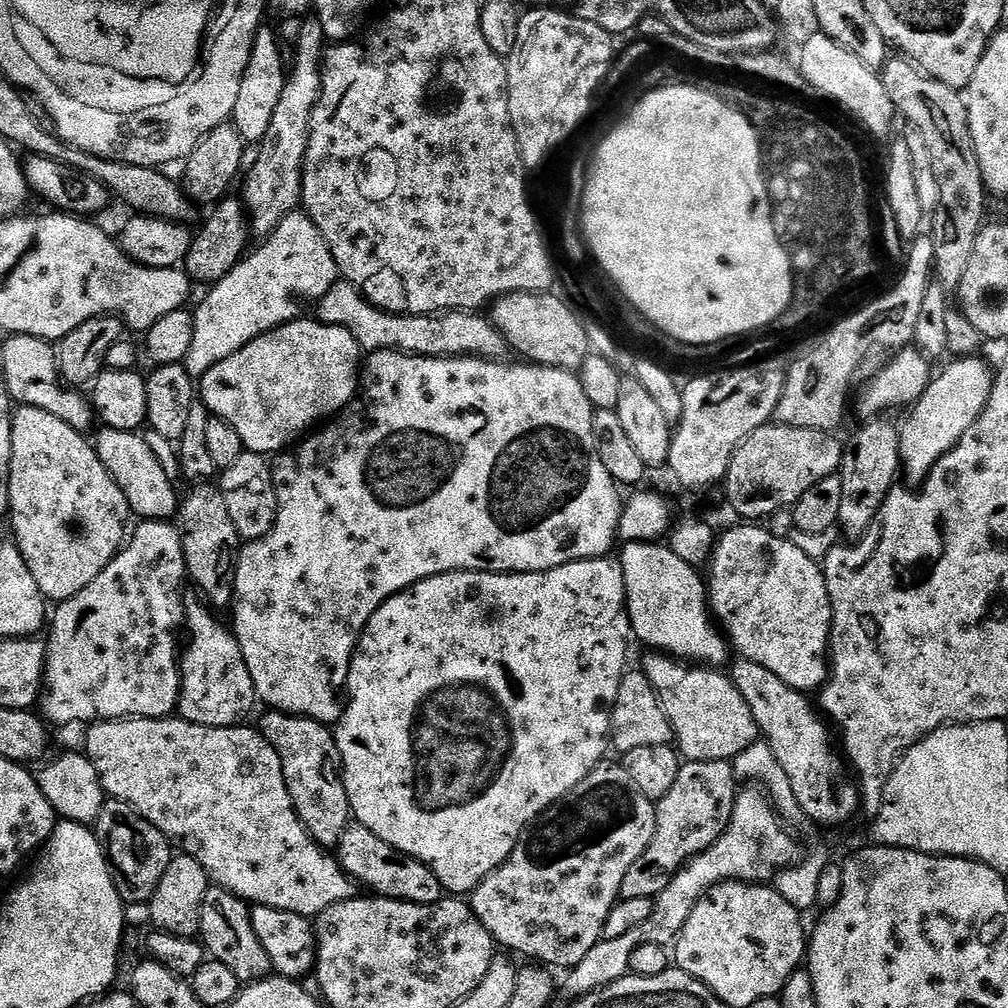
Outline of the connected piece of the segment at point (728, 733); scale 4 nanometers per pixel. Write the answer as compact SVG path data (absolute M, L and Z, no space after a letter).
M648 654L642 665L645 678L656 691L658 702L672 727L675 747L685 761L733 761L746 746L760 736L760 728L750 714L750 706L738 694L731 679L723 671L708 666L677 662L667 654Z

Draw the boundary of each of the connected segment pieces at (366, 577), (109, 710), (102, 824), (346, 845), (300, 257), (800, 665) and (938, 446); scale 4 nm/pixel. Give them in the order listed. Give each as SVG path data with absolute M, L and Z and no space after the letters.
M394 350L367 353L356 399L319 430L275 457L272 477L278 498L276 521L267 536L247 541L241 547L230 605L231 631L242 650L246 670L250 670L250 678L254 678L257 697L265 700L269 709L305 716L329 726L339 724L345 706L342 693L347 689L352 656L364 627L389 598L426 578L447 572L545 572L575 560L599 560L611 553L608 551L612 543L618 540L621 489L610 478L610 470L602 466L592 433L594 409L590 398L586 398L586 390L582 390L579 375L543 364L508 363L471 354L409 356Z
M140 520L137 525L137 528L135 525L131 529L124 547L104 567L102 574L98 574L98 578L94 578L94 582L90 582L90 586L78 590L78 594L74 594L68 600L59 601L55 605L56 613L53 616L51 613L50 627L46 632L48 657L44 663L44 683L38 701L39 711L49 725L72 724L75 720L81 720L84 726L91 725L97 720L126 720L129 718L163 720L171 717L177 711L180 702L180 662L178 644L176 648L176 631L179 633L184 623L186 607L184 584L186 585L188 580L188 567L182 550L182 536L179 527L172 520Z
M105 799L104 809L94 825L98 842L102 846L108 867L112 869L112 881L125 905L132 903L149 903L158 890L158 882L162 882L162 874L166 874L166 866L170 866L174 855L173 845L146 818L142 818L132 807L121 800Z
M348 823L346 830L342 830L342 838L336 843L334 855L340 862L340 869L355 880L361 889L367 890L369 893L415 904L437 904L440 900L445 899L444 887L426 865L418 862L418 858L410 858L410 854L402 854L402 850L394 850L394 846L382 842L382 838L378 838L378 834L366 830L366 826L361 824Z
M295 210L278 222L276 229L259 241L260 245L240 260L226 278L207 289L208 297L194 308L194 340L190 342L190 354L186 354L183 366L193 378L205 376L214 365L230 358L230 354L238 354L242 346L254 342L262 334L273 332L276 328L290 323L301 315L296 303L299 300L318 302L341 279L338 266L334 262L334 254L324 241L324 235L314 226L307 212Z
M764 526L744 527L748 528L732 528L725 536L723 533L712 549L712 558L706 566L709 609L737 657L766 666L770 674L778 674L796 692L815 693L828 678L828 635L832 633L832 603L821 565L806 558L790 538L783 540L760 528Z
M979 355L953 359L953 364L946 365L937 376L935 373L929 379L922 398L911 405L908 421L899 429L900 459L905 477L913 476L916 482L923 481L982 414L990 398L994 372L988 369L986 361L980 359Z

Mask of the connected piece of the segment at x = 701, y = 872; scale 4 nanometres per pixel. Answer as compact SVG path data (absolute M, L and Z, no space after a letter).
M744 786L736 793L736 805L732 811L732 817L728 828L702 854L695 856L693 860L682 866L678 874L655 897L652 913L642 926L620 935L619 938L603 938L578 962L578 966L567 969L564 980L564 992L571 998L579 998L597 992L599 988L605 988L629 975L628 967L630 958L638 946L647 944L671 945L680 935L682 926L686 926L686 918L694 910L694 906L714 887L724 880L743 880L745 884L763 884L775 881L781 870L797 863L801 855L796 840L787 832L785 821L776 811L771 799L759 787Z

